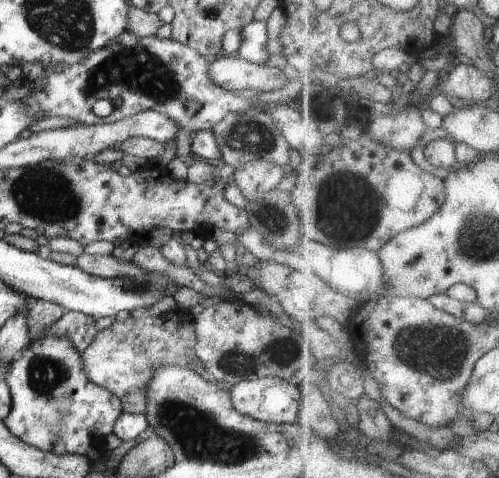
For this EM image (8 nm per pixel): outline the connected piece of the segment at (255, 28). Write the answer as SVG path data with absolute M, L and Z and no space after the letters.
M253 20L241 28L241 46L236 56L253 62L253 64L267 64L271 54L267 51L267 42L271 35L272 22L257 22Z

